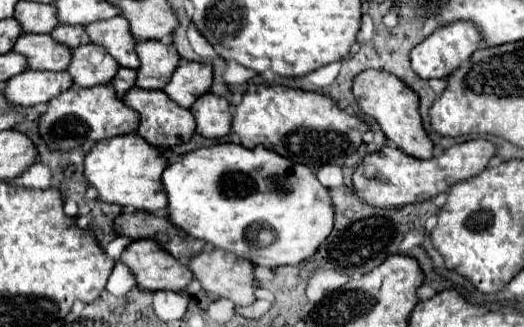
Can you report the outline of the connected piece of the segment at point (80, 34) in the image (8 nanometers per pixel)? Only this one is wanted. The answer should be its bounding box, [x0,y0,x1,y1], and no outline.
[51,24,91,48]

